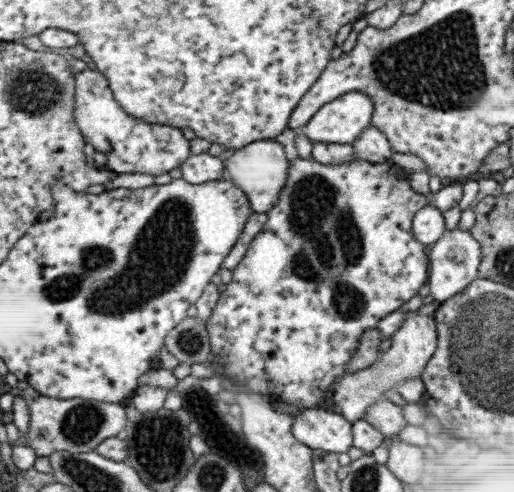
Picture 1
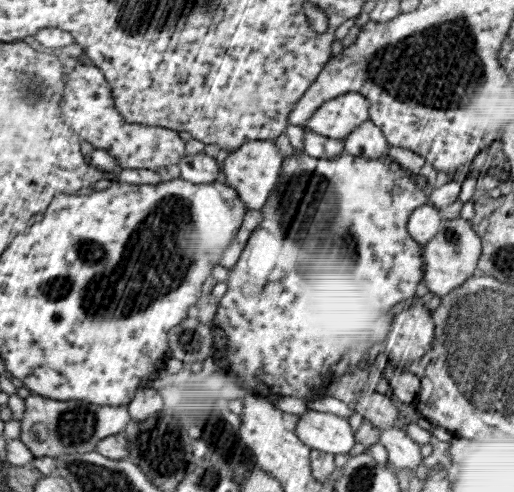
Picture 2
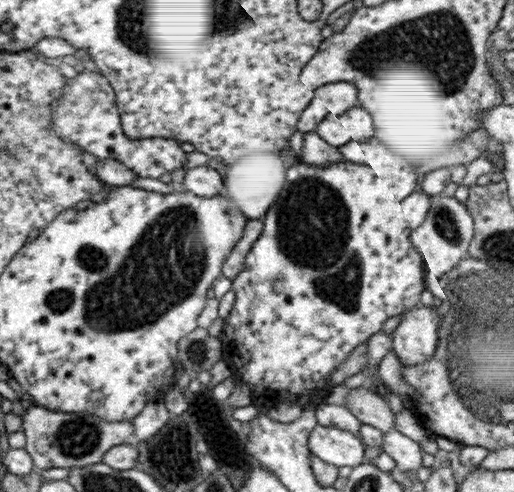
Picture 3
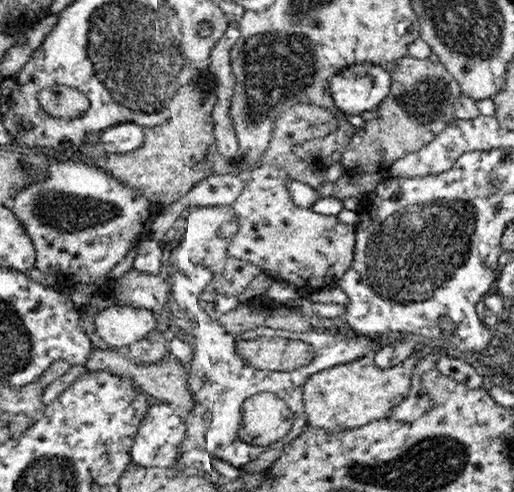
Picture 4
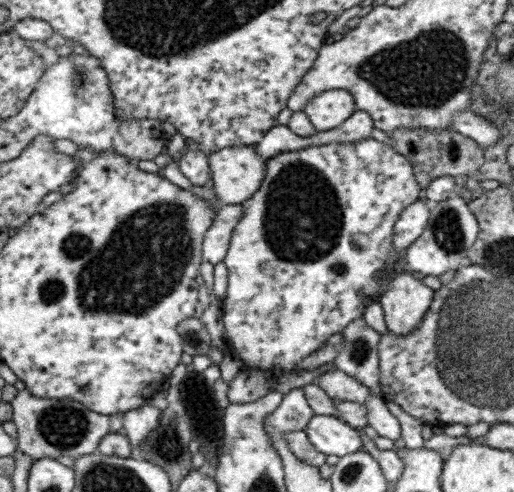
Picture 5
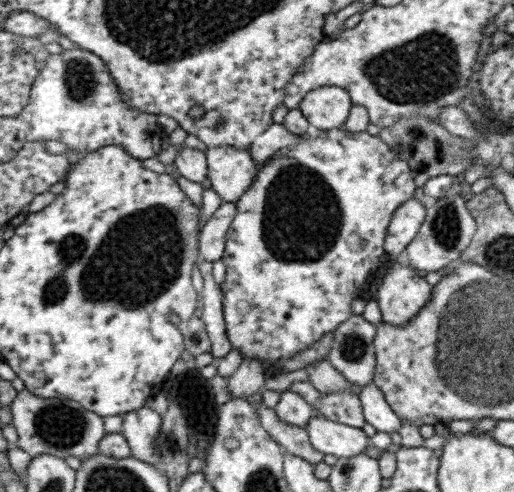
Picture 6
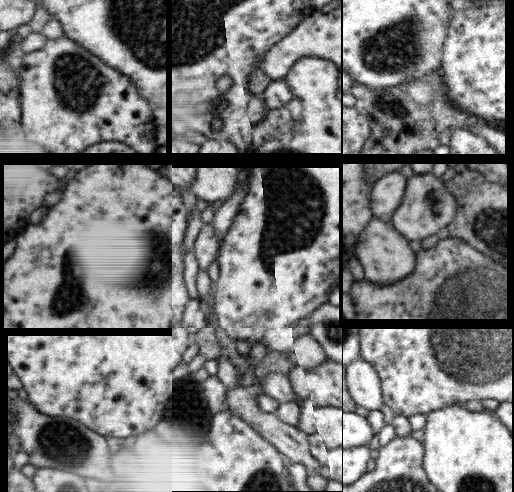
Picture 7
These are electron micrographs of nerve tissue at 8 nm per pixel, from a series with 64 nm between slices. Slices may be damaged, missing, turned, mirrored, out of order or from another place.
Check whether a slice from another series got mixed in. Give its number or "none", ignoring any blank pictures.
4

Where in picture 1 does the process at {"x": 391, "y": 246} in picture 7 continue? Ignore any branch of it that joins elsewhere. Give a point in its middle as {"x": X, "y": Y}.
{"x": 412, "y": 347}

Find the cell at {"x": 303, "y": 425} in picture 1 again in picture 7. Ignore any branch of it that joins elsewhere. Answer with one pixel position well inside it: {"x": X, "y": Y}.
{"x": 332, "y": 427}

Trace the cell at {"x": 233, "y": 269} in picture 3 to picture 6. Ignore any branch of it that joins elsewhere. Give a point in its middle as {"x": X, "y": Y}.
{"x": 211, "y": 244}

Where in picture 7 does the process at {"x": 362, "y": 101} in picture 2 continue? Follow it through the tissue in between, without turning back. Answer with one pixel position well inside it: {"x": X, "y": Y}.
{"x": 310, "y": 78}

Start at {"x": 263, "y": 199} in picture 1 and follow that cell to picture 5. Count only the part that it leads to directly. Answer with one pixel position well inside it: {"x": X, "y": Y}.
{"x": 237, "y": 172}

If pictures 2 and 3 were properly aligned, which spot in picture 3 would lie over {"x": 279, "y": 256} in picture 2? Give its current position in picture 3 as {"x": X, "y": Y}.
{"x": 286, "y": 267}

